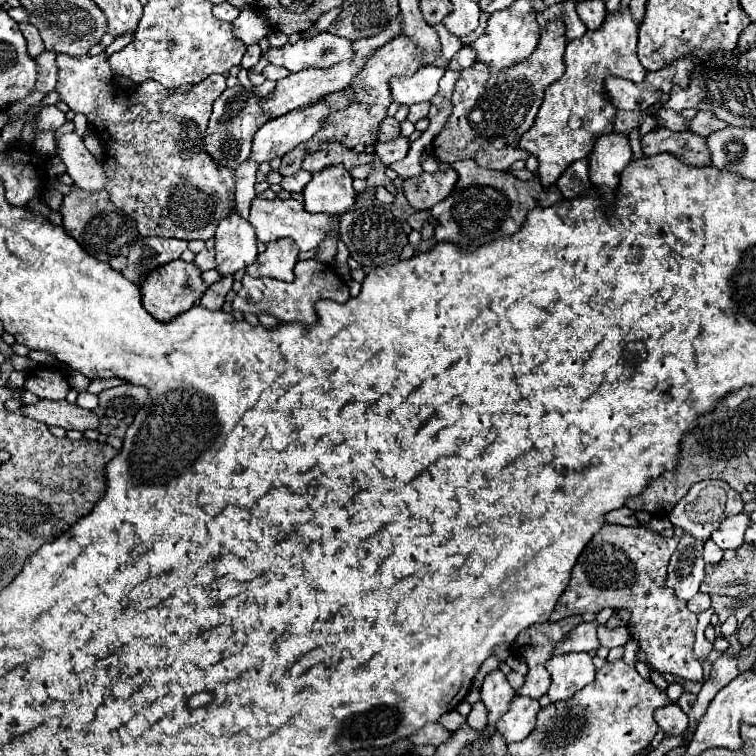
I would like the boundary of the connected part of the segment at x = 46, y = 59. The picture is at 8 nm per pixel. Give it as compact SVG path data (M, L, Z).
M43 50L39 56L35 56L37 62L37 84L35 90L49 94L55 90L57 84L57 62L55 62L55 52Z

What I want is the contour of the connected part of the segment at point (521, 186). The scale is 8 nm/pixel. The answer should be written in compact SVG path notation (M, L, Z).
M457 160L451 168L459 174L459 180L453 192L439 204L431 208L431 216L437 220L435 240L437 242L455 242L463 248L487 244L499 236L515 234L531 208L535 206L553 206L563 200L557 188L545 190L537 176L533 180L519 180L511 172L487 170L477 166L473 160Z

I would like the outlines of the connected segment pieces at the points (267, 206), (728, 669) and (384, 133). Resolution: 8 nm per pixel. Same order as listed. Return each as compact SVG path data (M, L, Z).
M255 198L251 202L251 214L249 214L249 222L255 226L257 238L261 242L273 242L279 238L293 238L293 242L299 246L299 250L313 250L317 248L317 244L325 238L325 234L329 232L339 232L339 222L337 218L329 216L329 214L311 214L303 208L301 202L289 198L289 200L263 200L263 198Z
M723 652L723 654L715 660L713 670L711 670L711 676L709 676L709 680L703 684L703 688L701 688L701 692L699 692L699 696L697 696L697 702L695 702L695 704L691 706L691 710L689 710L689 724L691 724L691 728L697 726L699 718L705 714L705 710L707 710L709 702L715 698L715 694L717 694L721 688L725 688L737 674L739 674L739 670L737 670L737 656L729 656L727 652Z
M385 118L379 126L379 138L381 142L389 142L393 140L395 136L399 136L399 122L395 118Z

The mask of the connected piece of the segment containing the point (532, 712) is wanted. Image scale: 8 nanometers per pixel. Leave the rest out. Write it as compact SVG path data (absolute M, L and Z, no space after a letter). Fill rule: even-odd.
M515 696L509 710L497 720L495 728L507 742L521 742L535 728L535 716L541 710L539 702L529 696Z

